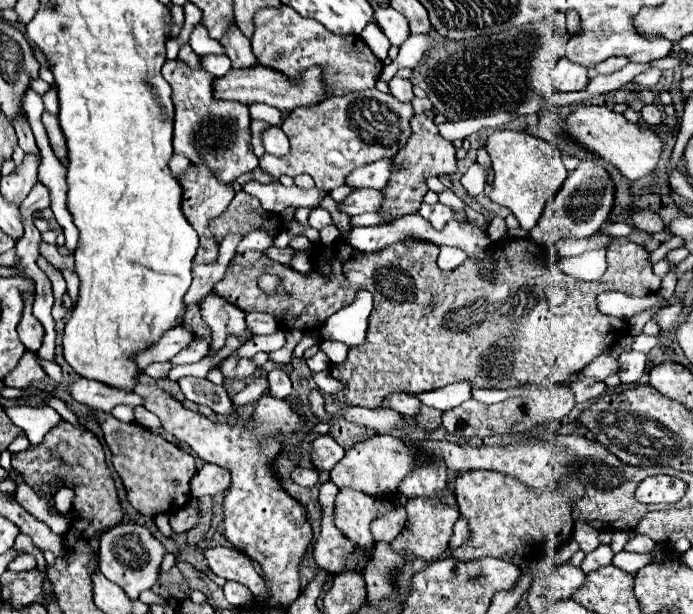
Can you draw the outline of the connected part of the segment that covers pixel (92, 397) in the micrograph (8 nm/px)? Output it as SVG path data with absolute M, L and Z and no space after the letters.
M77 378L73 384L69 384L69 394L81 404L87 404L91 408L103 408L105 412L111 412L117 404L129 404L129 406L143 404L141 396L137 396L135 392L129 394L87 378Z

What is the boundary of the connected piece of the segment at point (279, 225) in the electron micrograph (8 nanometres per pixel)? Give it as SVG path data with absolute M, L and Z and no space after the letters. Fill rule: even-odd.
M237 192L235 198L231 200L229 208L221 216L217 216L209 222L209 230L211 230L213 238L217 240L217 244L221 244L221 240L227 234L245 236L257 228L263 228L273 234L273 232L283 230L283 222L279 216L265 212L261 208L261 204L245 192Z

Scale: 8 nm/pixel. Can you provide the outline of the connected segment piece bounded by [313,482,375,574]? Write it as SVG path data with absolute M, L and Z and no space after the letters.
M333 482L321 484L319 502L323 508L323 522L321 522L321 534L317 538L313 556L317 560L317 566L327 570L329 574L357 570L361 572L367 562L373 558L375 546L369 550L357 548L351 540L343 536L343 532L335 526L335 496L339 488Z

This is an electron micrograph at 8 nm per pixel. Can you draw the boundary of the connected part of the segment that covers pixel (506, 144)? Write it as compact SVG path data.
M517 130L489 134L485 150L491 156L495 172L489 198L499 206L509 208L519 220L521 228L529 232L541 218L545 204L555 196L563 180L567 178L567 170L561 162L561 152L545 140Z

